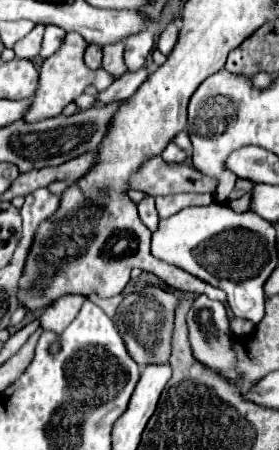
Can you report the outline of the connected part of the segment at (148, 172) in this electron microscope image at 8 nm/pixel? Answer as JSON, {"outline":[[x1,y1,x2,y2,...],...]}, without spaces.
{"outline":[[153,157,131,177,131,187,153,197,173,193,213,193,217,179,199,173,189,163,169,165,161,157]]}

